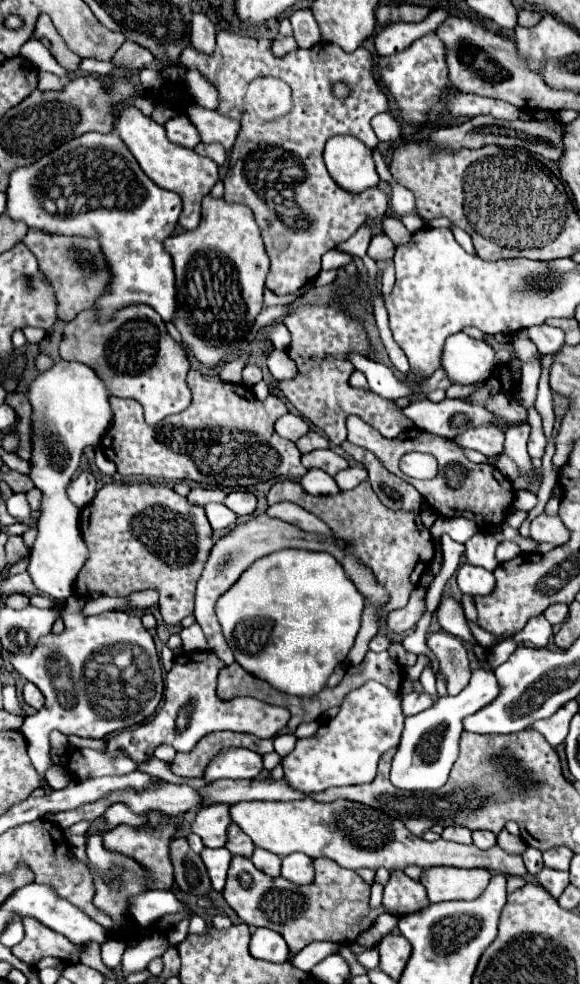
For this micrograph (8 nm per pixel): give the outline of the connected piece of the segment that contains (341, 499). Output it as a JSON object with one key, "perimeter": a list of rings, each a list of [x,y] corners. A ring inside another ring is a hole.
{"perimeter":[[[283,480],[271,486],[269,490],[269,504],[275,502],[293,502],[303,506],[307,512],[319,516],[331,532],[335,532],[335,538],[341,540],[353,540],[355,545],[348,545],[347,551],[354,556],[359,556],[367,566],[373,568],[377,580],[387,588],[391,594],[391,600],[387,604],[387,612],[399,610],[409,602],[411,592],[417,588],[421,576],[427,572],[433,556],[435,556],[435,544],[431,532],[421,524],[419,512],[395,512],[389,510],[379,502],[375,496],[371,484],[365,480],[353,490],[337,492],[335,496],[311,496],[303,492],[301,484],[295,480]]]}

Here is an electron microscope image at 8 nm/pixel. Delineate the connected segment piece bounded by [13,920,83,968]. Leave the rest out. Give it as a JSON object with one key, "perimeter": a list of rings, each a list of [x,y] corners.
{"perimeter":[[[23,920],[23,926],[25,938],[17,946],[13,946],[13,954],[21,962],[35,968],[41,958],[57,956],[67,964],[79,964],[83,946],[75,946],[65,936],[53,932],[45,924],[39,924],[37,920]]]}

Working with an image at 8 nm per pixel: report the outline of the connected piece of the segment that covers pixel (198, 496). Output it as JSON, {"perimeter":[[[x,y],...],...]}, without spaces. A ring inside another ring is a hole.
{"perimeter":[[[193,486],[191,492],[187,494],[187,502],[197,504],[197,506],[207,506],[209,502],[223,502],[225,496],[227,494],[223,490],[207,490],[201,486]]]}

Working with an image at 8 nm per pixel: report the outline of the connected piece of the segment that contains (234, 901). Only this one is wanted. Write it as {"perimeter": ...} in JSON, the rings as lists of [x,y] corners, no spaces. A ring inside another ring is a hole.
{"perimeter":[[[235,856],[227,872],[227,884],[223,888],[223,898],[237,912],[237,916],[249,926],[265,926],[279,932],[287,946],[289,956],[293,958],[307,944],[315,940],[351,944],[359,938],[361,932],[369,930],[377,916],[387,914],[389,910],[381,904],[379,908],[369,906],[369,884],[363,882],[353,870],[341,868],[329,858],[317,858],[319,872],[311,886],[297,886],[289,880],[271,878],[259,872],[249,858]]]}

